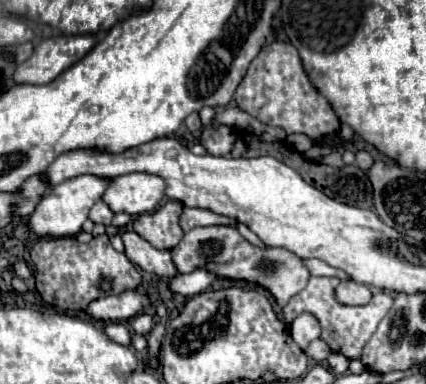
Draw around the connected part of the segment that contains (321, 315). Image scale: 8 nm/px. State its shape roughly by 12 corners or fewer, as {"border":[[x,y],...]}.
{"border":[[311,276],[283,308],[289,326],[309,312],[321,340],[359,360],[393,296],[373,294],[367,306],[335,298],[341,280]]}

